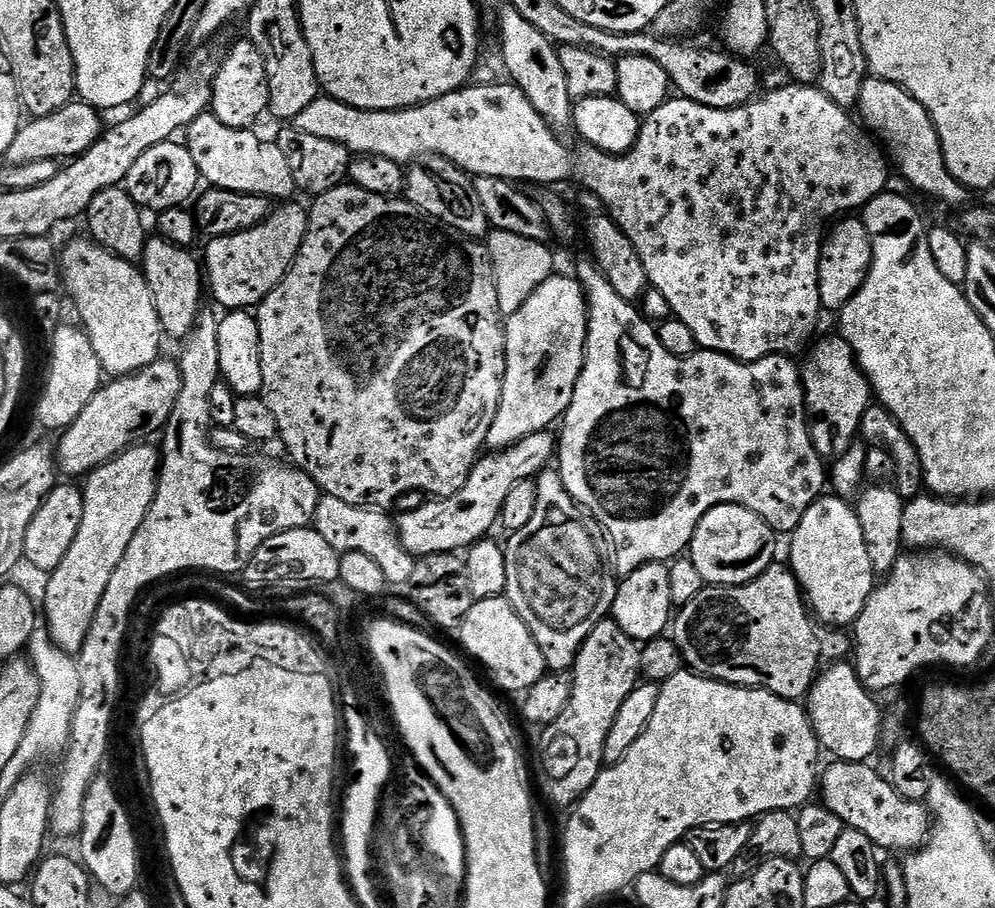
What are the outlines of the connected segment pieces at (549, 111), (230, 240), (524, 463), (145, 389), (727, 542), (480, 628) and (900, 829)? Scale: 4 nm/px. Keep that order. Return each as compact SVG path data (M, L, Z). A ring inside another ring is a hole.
M505 3L500 12L500 52L504 55L507 79L518 85L522 94L530 98L530 106L542 114L547 124L557 130L566 129L572 123L574 101L566 86L566 70L562 70L557 45L534 26L526 22L512 4Z
M284 202L273 207L271 214L250 230L207 241L202 268L206 273L207 287L208 284L212 287L212 296L221 304L221 309L255 309L288 272L308 229L308 208L292 203Z
M545 430L530 434L506 449L481 455L472 468L466 486L462 486L458 494L429 499L429 504L420 504L417 508L402 513L400 521L395 521L394 532L401 549L413 558L419 558L433 556L439 552L459 553L471 548L479 540L485 539L491 533L488 531L492 527L497 527L500 511L506 502L506 494L510 494L510 490L514 490L518 482L539 476L551 465L548 464L551 460L553 463L557 452L557 437L551 431Z
M158 358L150 366L139 368L128 376L101 383L94 398L86 402L86 410L59 433L60 445L55 445L54 459L59 471L68 475L65 477L87 477L89 472L110 462L119 452L147 441L151 432L163 433L174 410L174 402L178 402L178 390L182 390L179 363L175 359L164 359Z
M719 504L704 515L702 522L698 522L690 555L705 585L745 584L772 567L777 559L776 539L777 533L758 514L746 510L741 504Z
M504 596L475 601L460 624L458 635L465 650L478 663L488 667L488 672L496 679L498 687L523 694L534 686L534 682L546 675L546 665L538 642L534 642L530 634L528 620L516 613L517 605L513 604Z
M849 760L831 761L832 765L828 769L823 769L818 780L818 796L824 807L829 808L838 818L842 818L845 828L862 830L870 842L874 842L881 850L889 848L892 852L911 853L923 847L927 843L930 833L930 813L927 807L919 800L907 800L894 790L891 779L879 776L868 762L850 762Z

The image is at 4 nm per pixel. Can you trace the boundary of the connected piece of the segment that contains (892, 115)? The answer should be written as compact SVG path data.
M870 76L863 82L862 94L859 95L856 108L863 118L861 118L863 125L883 144L887 155L894 164L896 162L901 174L910 185L914 186L918 191L936 198L944 205L956 208L955 210L962 210L971 205L971 189L957 182L946 168L944 151L941 150L941 142L929 112L912 95L902 90L896 83L886 82Z

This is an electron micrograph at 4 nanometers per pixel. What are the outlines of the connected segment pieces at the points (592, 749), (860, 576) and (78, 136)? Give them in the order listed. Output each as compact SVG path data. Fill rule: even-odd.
M611 618L598 622L598 626L594 626L594 630L580 647L576 663L570 669L572 674L570 702L566 702L566 710L562 710L562 715L553 724L547 725L540 736L540 784L554 803L575 805L581 796L588 793L590 786L594 786L594 782L600 776L605 767L606 734L610 734L610 726L614 726L614 718L618 715L622 702L630 698L630 694L642 680L640 650L641 645L632 640L630 634L626 634L622 626L618 626Z
M835 494L821 495L802 514L802 522L790 533L790 540L790 567L815 619L824 626L855 625L878 580L870 566L870 553L866 551L855 507Z
M73 102L62 106L62 110L54 110L54 114L37 116L21 123L14 142L10 142L6 160L9 165L38 162L39 160L63 161L65 158L75 158L94 142L98 142L104 131L105 121L100 121L101 113L83 102ZM29 123L29 124L28 124ZM63 156L68 156L64 157Z

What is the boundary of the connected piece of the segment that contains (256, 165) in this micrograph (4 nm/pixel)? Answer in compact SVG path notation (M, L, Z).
M209 110L190 122L186 129L186 146L205 185L242 194L267 196L273 202L287 201L291 197L288 195L297 191L297 186L286 157L271 139L259 140L254 133L247 128L231 128L226 126L226 122L218 122L216 115Z

